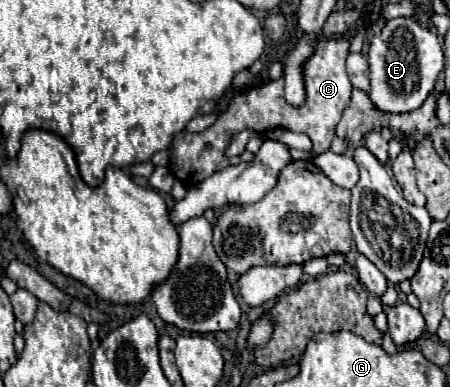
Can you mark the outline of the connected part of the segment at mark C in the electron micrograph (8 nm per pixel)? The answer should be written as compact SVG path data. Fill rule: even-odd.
M321 39L315 47L313 57L305 65L305 89L307 89L307 103L299 109L289 107L283 99L283 79L269 81L259 87L251 87L243 95L235 95L229 103L229 109L223 111L217 121L201 133L179 133L173 139L173 155L171 165L193 165L193 181L199 181L197 171L201 169L201 181L221 171L229 165L227 161L227 147L233 137L243 129L255 129L257 133L265 133L269 129L289 129L301 131L309 135L313 141L313 151L319 155L329 149L331 139L335 137L335 125L341 119L343 109L351 101L351 81L345 71L345 57L349 53L347 39Z

